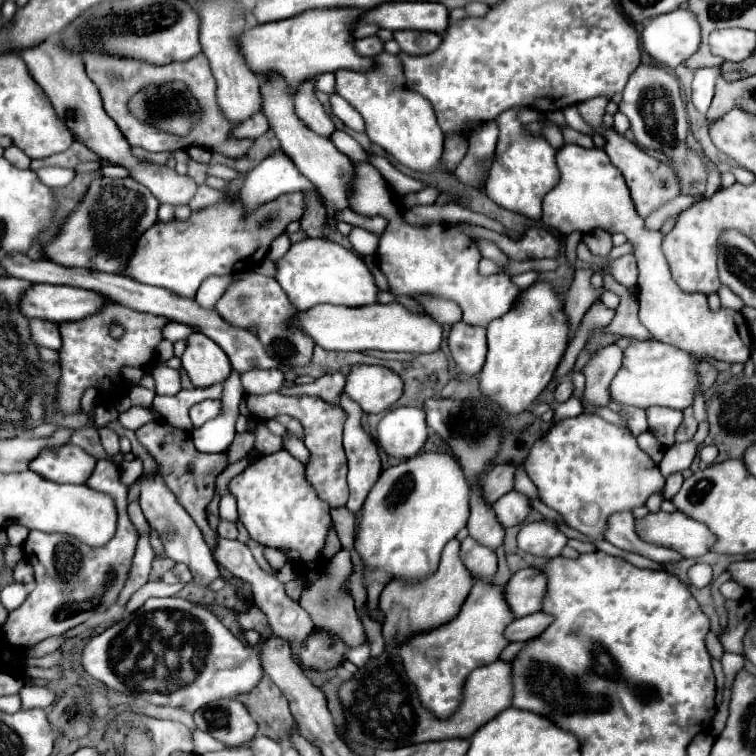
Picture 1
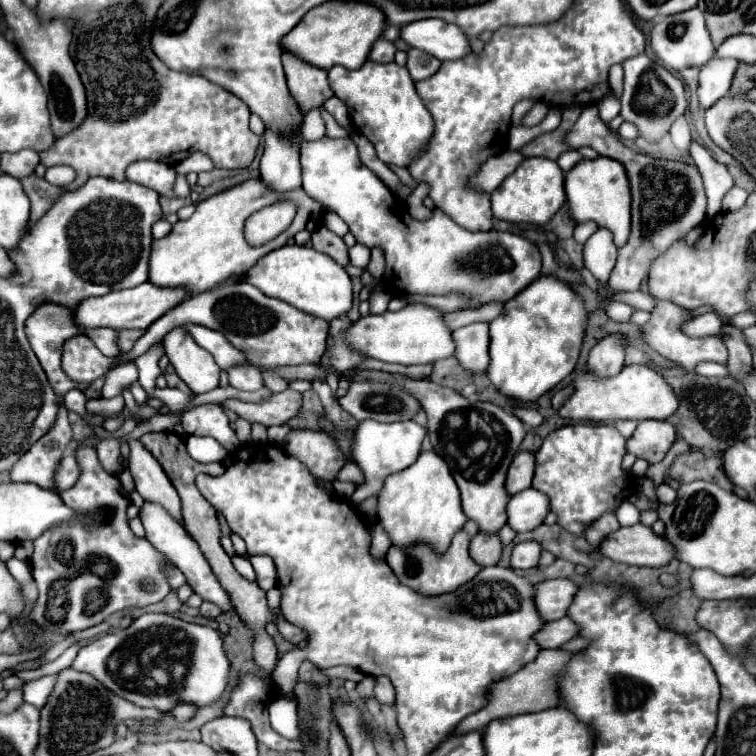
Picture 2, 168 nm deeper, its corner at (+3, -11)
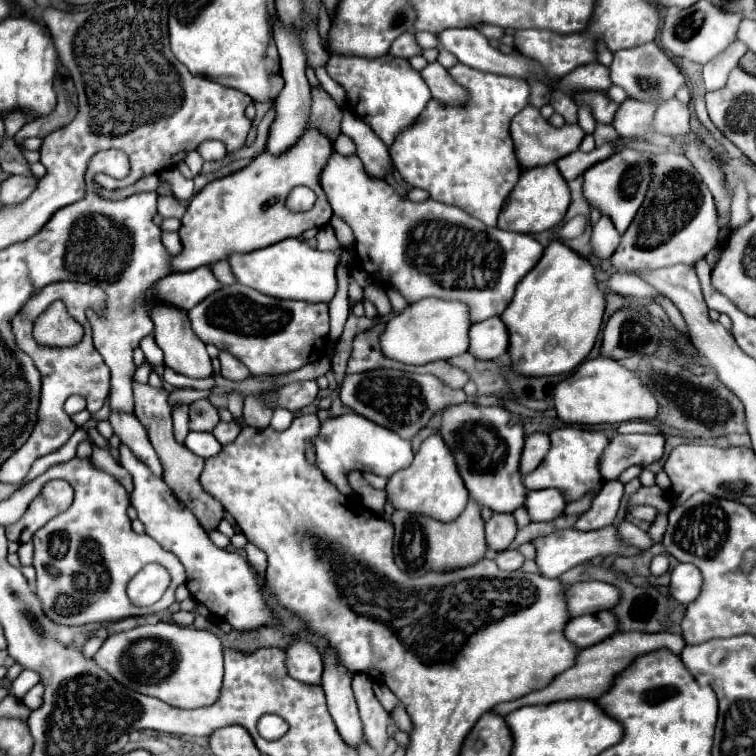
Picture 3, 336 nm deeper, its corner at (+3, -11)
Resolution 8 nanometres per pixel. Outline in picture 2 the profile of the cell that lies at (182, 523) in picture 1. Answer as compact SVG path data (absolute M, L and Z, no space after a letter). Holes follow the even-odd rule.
M129 440L129 460L127 468L133 476L137 492L147 502L161 504L175 520L181 522L181 500L173 484L169 482L167 474L163 474L163 468L157 464L157 460L147 452L147 448L141 444L141 440Z

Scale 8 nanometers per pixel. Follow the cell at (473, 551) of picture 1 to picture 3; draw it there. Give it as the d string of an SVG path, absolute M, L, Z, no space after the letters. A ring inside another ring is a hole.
M491 516L491 520L485 524L485 542L487 548L493 552L503 552L509 548L511 540L515 538L517 528L513 516Z

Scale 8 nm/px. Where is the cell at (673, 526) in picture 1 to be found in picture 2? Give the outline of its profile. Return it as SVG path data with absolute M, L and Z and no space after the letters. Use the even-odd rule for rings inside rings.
M635 524L631 528L619 528L595 548L601 556L629 566L665 566L675 558L675 548L665 536L657 536L651 528Z

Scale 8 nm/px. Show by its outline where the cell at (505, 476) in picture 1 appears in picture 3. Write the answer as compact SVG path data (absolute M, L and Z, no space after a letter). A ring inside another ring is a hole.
M531 434L525 438L525 448L523 448L523 454L521 454L521 464L519 464L519 470L521 474L529 474L533 472L539 462L543 460L543 456L547 454L547 448L549 448L549 440L547 440L547 434Z

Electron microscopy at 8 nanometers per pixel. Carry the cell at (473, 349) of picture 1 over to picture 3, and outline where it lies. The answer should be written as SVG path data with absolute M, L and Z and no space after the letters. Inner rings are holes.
M499 316L475 322L469 328L469 354L479 360L495 360L507 352L507 328Z

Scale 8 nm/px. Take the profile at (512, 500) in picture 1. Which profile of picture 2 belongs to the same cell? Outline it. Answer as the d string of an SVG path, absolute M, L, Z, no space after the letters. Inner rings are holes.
M527 488L515 496L511 496L507 504L509 524L515 532L529 532L543 524L545 516L549 514L549 500L543 492L535 488Z

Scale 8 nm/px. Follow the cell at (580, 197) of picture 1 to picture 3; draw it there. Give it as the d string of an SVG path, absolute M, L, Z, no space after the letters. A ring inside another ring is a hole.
M625 148L583 172L583 198L587 200L587 204L591 208L597 208L603 216L611 218L611 222L615 224L619 234L623 234L627 230L635 212L639 210L639 204L643 202L643 196L645 196L645 190L647 190L647 184L651 178L651 174L649 174L651 164L649 164L647 156L649 154L641 154L637 150Z

